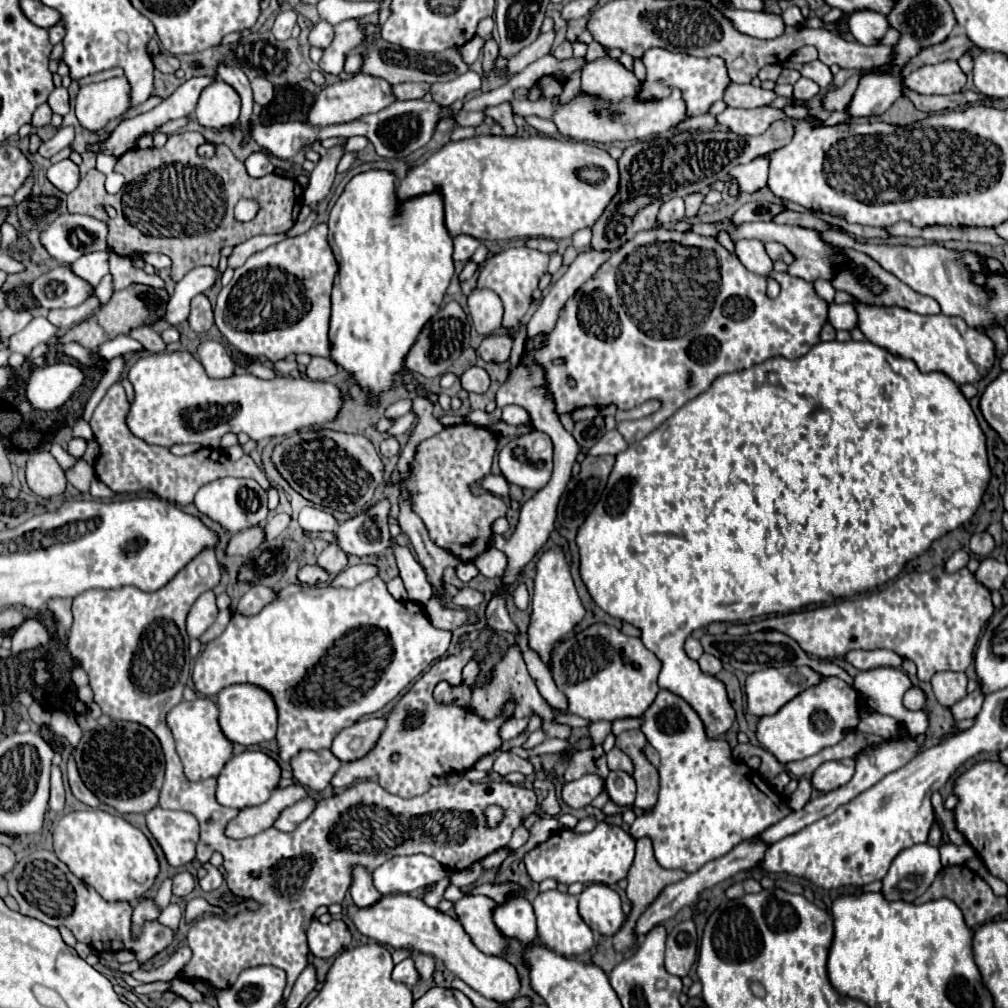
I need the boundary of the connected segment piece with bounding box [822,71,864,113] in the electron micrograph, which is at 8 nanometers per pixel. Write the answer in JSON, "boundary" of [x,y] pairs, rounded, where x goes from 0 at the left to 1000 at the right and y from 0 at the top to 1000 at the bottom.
{"boundary":[[[857,70],[845,74],[835,86],[827,86],[827,88],[821,88],[817,94],[815,94],[815,108],[819,110],[837,110],[849,90],[849,82],[853,82],[853,74],[857,74]]]}

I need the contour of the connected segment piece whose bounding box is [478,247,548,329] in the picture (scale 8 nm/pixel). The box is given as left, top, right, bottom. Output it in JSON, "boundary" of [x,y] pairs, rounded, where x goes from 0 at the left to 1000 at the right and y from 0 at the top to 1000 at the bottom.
{"boundary":[[[526,245],[502,247],[498,251],[492,251],[486,259],[482,259],[482,265],[476,269],[476,275],[474,275],[474,285],[484,285],[492,289],[494,295],[498,297],[500,301],[498,324],[500,326],[506,326],[516,320],[516,316],[520,314],[520,311],[524,309],[528,301],[530,287],[534,287],[534,279],[542,269],[544,269],[544,253]]]}

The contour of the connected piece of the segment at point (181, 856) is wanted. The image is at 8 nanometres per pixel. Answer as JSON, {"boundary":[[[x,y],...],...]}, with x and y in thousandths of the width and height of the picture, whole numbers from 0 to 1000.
{"boundary":[[[153,801],[145,807],[145,816],[171,860],[181,860],[192,854],[198,828],[198,818],[192,809]]]}

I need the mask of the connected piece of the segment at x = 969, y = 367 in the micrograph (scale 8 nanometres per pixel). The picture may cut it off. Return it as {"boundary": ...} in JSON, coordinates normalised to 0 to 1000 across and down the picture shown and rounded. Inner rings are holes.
{"boundary":[[[829,289],[827,301],[845,301],[851,311],[851,326],[857,334],[877,344],[889,354],[905,356],[913,368],[933,368],[940,372],[946,380],[968,380],[972,374],[980,370],[986,362],[986,340],[980,332],[960,324],[952,314],[940,313],[911,313],[895,305],[877,305],[877,303],[861,303],[845,297],[839,289]]]}

